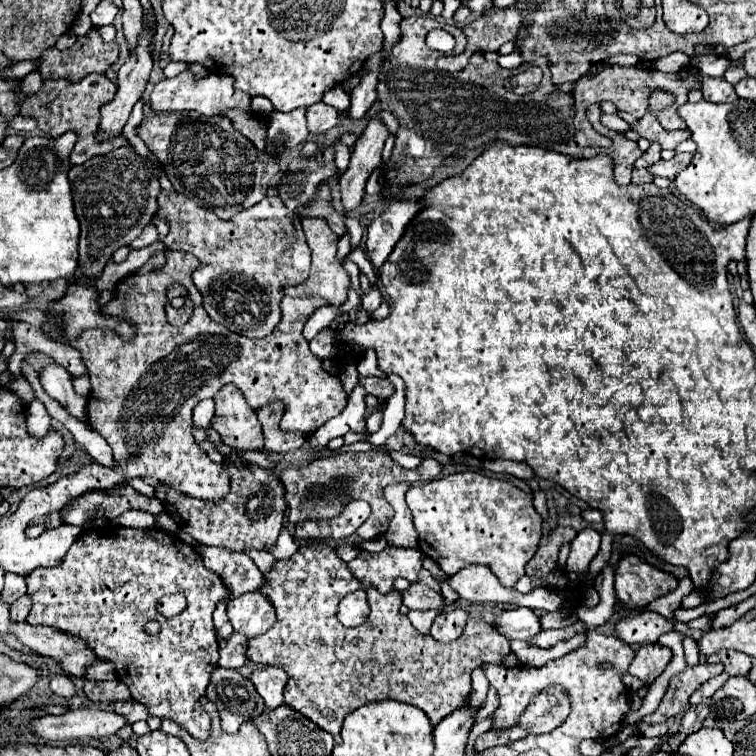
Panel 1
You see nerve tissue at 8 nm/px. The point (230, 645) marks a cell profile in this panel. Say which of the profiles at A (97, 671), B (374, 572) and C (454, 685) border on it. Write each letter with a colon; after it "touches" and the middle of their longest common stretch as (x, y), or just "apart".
A: apart
B: apart
C: touches (247, 649)

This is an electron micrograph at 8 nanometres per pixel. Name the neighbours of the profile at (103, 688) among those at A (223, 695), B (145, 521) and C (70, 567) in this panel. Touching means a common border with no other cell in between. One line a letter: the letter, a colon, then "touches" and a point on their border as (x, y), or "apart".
A: apart
B: apart
C: touches (126, 686)

